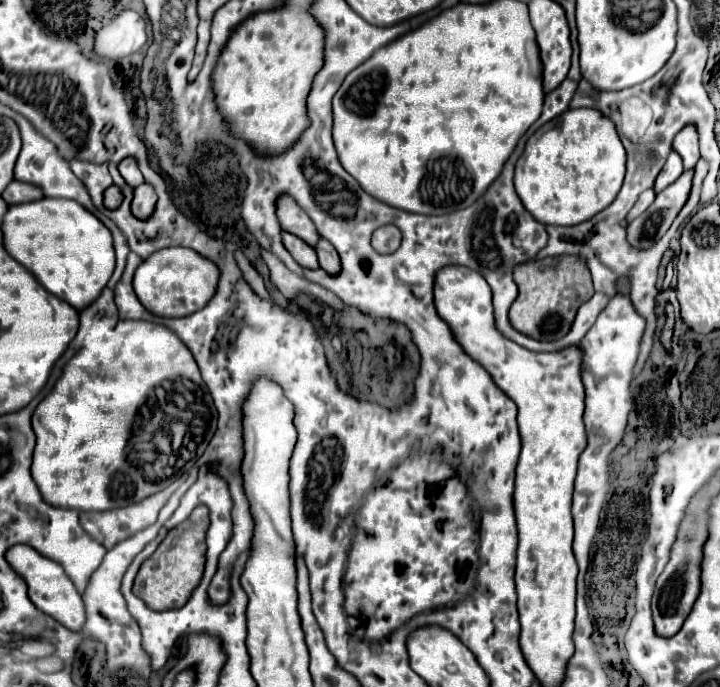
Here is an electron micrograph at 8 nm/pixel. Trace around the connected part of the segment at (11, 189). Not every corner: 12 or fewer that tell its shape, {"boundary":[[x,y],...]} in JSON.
{"boundary":[[14,180],[2,194],[8,204],[40,200],[42,188]]}

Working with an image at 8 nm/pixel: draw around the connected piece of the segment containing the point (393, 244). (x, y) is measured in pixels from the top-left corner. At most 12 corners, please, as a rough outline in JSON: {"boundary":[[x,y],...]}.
{"boundary":[[380,226],[372,246],[380,254],[398,250],[402,241],[396,226]]}

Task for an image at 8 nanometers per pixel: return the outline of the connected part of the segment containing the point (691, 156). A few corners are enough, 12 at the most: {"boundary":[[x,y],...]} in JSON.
{"boundary":[[684,126],[674,136],[674,150],[680,152],[684,168],[696,166],[698,130]]}

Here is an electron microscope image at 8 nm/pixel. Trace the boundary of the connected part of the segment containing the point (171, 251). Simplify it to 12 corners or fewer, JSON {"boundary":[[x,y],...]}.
{"boundary":[[190,248],[154,252],[134,290],[146,310],[180,318],[208,304],[220,270]]}

